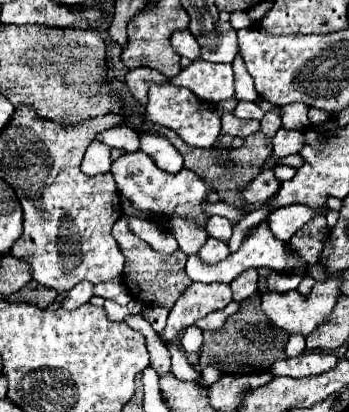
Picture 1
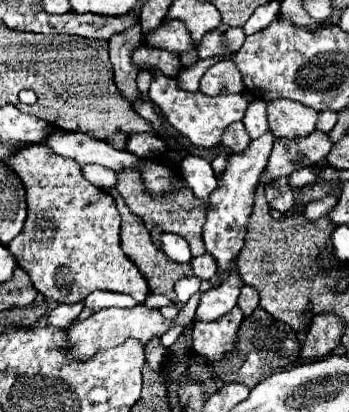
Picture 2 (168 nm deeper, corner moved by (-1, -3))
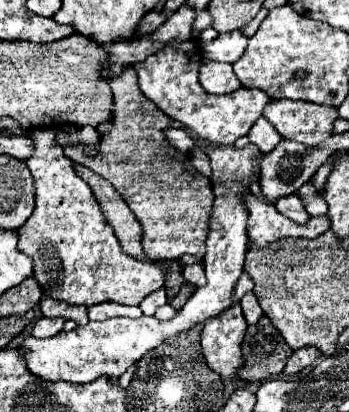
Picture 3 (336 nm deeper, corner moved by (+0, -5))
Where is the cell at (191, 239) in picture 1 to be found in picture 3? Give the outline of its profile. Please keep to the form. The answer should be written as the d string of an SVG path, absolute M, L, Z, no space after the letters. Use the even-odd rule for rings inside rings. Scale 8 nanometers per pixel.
M125 66L121 74L111 78L111 90L115 100L113 128L107 136L101 136L99 154L85 156L81 148L67 148L65 156L109 180L123 196L143 226L143 248L147 256L153 260L169 260L183 254L203 258L209 228L207 218L215 198L209 178L195 170L187 154L181 154L165 140L163 130L169 128L169 118L143 96L133 66Z

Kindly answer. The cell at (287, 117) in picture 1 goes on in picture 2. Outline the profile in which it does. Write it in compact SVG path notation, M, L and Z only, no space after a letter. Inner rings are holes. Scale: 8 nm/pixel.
M274 100L268 102L270 130L278 138L300 138L316 130L318 112L300 102Z

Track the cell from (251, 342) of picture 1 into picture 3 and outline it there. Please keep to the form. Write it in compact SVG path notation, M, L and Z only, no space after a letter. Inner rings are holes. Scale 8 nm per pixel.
M263 316L257 324L247 328L243 340L243 366L237 370L237 376L245 382L263 382L273 374L281 374L285 362L293 350L283 340L281 332L275 330L271 320Z

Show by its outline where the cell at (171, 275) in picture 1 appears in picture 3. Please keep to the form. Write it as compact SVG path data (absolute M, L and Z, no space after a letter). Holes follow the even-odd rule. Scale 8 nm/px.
M75 164L75 170L89 184L95 198L99 200L109 224L115 230L115 236L123 252L127 252L137 260L151 262L151 258L145 258L141 250L141 224L133 218L133 212L129 210L129 206L125 206L125 200L117 194L117 190L113 190L113 186L109 186L105 178L101 178L99 174L93 174L87 166Z

